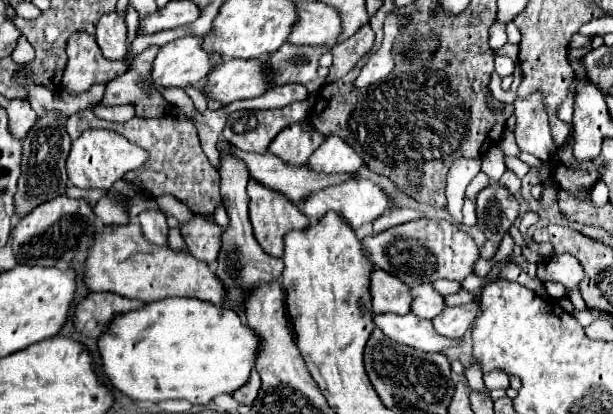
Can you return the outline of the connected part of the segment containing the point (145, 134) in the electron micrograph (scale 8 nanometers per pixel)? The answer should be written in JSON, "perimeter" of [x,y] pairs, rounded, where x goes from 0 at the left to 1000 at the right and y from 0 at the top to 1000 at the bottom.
{"perimeter":[[[137,263],[137,268],[127,268],[127,273],[114,278],[114,287],[108,297],[111,326],[117,336],[127,336],[137,316],[144,316],[150,307],[183,312],[183,316],[202,326],[206,336],[212,336],[215,345],[245,365],[241,394],[235,394],[235,403],[228,403],[222,413],[209,413],[206,437],[225,442],[232,457],[245,461],[251,476],[258,476],[264,466],[277,466],[287,481],[294,481],[297,490],[303,490],[310,500],[310,510],[320,514],[320,519],[349,519],[352,505],[362,500],[362,476],[359,476],[359,461],[356,461],[359,423],[356,423],[352,403],[346,403],[346,394],[339,389],[333,365],[326,360],[323,326],[310,321],[310,297],[307,292],[294,292],[284,278],[271,273],[264,283],[248,283],[248,287],[219,283],[206,297],[186,297],[186,292],[160,287],[150,273],[150,263]]]}

